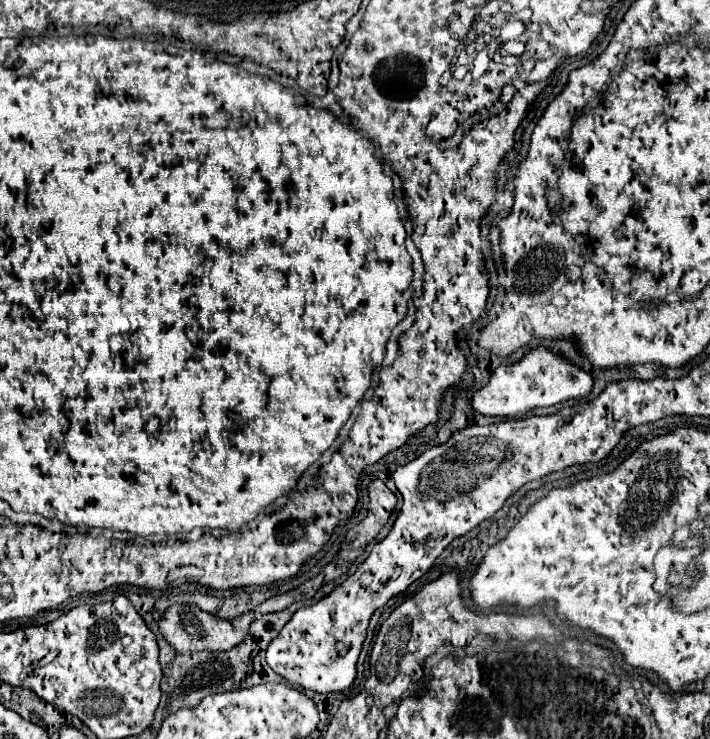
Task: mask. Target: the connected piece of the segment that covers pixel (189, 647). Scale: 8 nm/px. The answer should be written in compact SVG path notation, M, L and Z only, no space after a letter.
M175 604L171 606L163 620L159 622L159 630L165 636L165 640L179 652L179 654L189 654L189 652L227 652L229 648L237 646L241 640L247 638L247 620L245 618L233 618L233 620L223 620L219 616L207 614L195 606L187 604Z

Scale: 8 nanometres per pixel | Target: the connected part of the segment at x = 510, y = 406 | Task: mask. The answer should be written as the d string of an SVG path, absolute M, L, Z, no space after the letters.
M539 346L539 348L531 348L519 362L499 366L493 372L489 384L483 386L473 396L471 406L473 410L487 416L513 416L513 414L525 414L533 408L553 406L557 402L565 402L571 398L583 398L591 392L591 386L593 386L593 378L585 370L571 364L561 354L545 346Z

